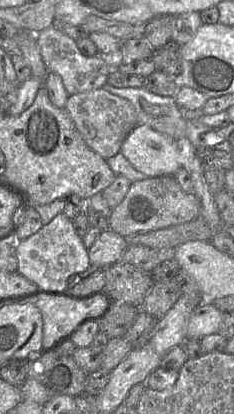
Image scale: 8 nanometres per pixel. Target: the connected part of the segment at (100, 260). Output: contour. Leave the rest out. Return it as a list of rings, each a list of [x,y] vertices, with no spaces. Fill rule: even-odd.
[[[111,229],[102,231],[88,249],[90,264],[106,266],[121,261],[128,246],[128,240]]]

